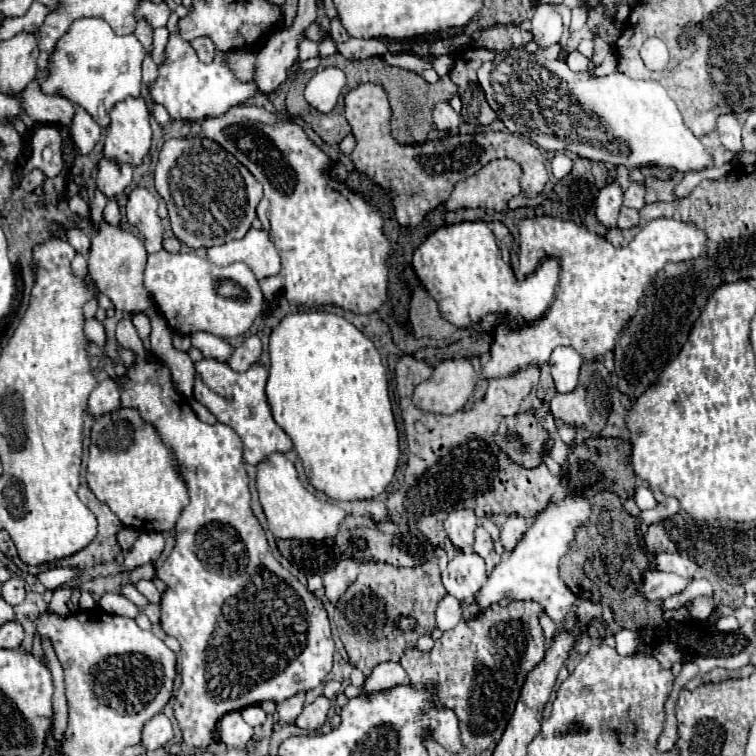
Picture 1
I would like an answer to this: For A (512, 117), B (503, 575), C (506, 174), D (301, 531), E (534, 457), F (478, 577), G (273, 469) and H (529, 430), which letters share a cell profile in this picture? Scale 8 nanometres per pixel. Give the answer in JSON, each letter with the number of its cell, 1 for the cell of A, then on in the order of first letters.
{"A":1,"B":2,"C":3,"D":4,"E":5,"F":6,"G":4,"H":5}

